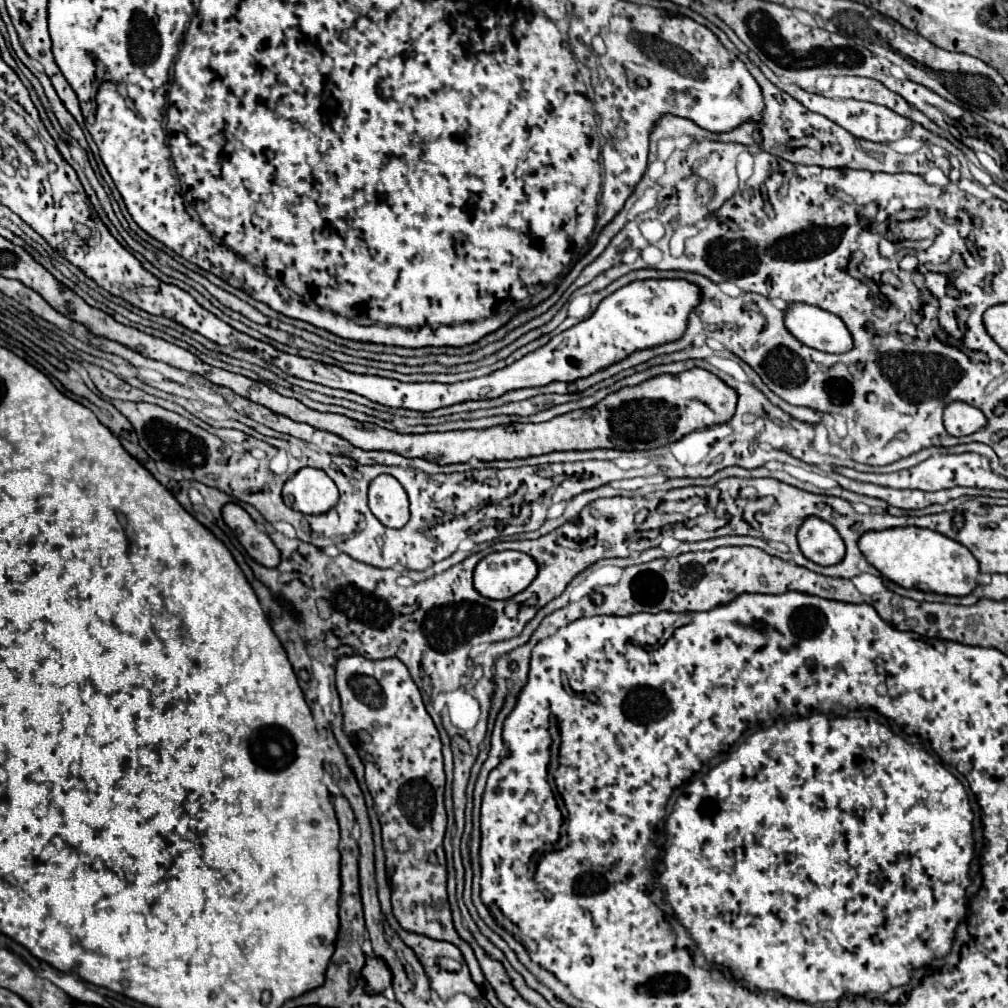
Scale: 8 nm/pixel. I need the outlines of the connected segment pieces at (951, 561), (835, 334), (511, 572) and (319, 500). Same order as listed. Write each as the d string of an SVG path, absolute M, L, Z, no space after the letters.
M890 528L866 532L858 540L866 560L888 580L904 588L924 588L946 596L968 596L978 586L978 560L960 542L928 528Z
M790 304L784 318L790 334L810 348L830 354L842 354L854 348L850 330L832 312L808 304Z
M492 552L474 570L474 588L492 600L508 600L538 576L538 564L524 552Z
M318 468L298 470L282 490L284 504L302 514L324 514L338 502L338 488Z

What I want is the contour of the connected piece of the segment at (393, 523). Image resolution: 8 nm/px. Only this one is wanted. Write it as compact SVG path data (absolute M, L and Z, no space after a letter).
M388 474L372 480L368 488L368 506L372 514L388 528L402 528L410 518L406 490Z

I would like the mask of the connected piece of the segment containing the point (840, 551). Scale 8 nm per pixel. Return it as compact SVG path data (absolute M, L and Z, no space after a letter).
M816 516L806 518L804 524L800 526L798 544L802 554L820 566L832 566L844 560L846 552L844 540L840 538L832 524Z

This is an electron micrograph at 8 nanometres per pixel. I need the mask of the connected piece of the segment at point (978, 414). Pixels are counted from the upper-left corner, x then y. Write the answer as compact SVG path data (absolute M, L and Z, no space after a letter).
M954 402L944 408L944 426L946 432L952 436L970 436L986 426L986 416L982 410L964 404L964 402Z

